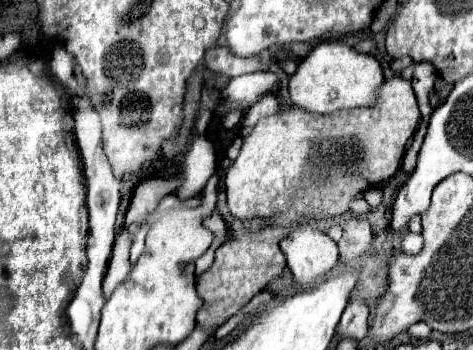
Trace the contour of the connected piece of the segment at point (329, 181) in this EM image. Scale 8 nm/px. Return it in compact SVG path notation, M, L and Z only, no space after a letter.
M394 76L392 80L382 84L378 100L370 108L338 110L332 114L310 114L304 108L284 108L274 116L262 118L252 130L252 134L246 136L240 156L232 162L232 166L226 172L224 184L232 216L240 220L268 218L270 224L264 226L262 232L238 240L228 240L224 248L216 250L214 264L198 278L196 284L196 290L204 300L204 306L198 312L198 324L202 328L216 330L232 314L246 306L258 292L262 292L270 280L278 278L286 266L286 258L280 250L280 240L286 238L298 224L348 216L350 202L358 194L366 192L378 182L392 178L400 168L408 142L410 138L414 138L418 124L420 110L412 90L412 82L402 80L400 76Z

